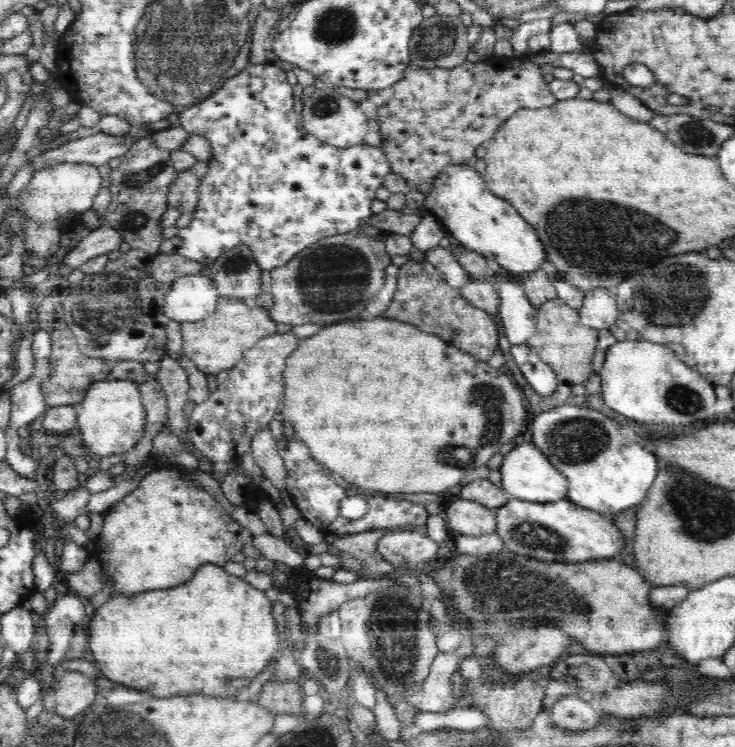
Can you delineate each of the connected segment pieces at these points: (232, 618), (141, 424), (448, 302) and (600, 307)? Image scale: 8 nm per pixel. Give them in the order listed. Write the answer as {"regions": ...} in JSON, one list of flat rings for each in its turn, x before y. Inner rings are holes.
{"regions":[[[204,563,192,580,188,580,182,586,176,585,172,588,154,590,154,592,142,592,142,594,113,594,100,608,95,610,94,616,87,619,85,631,87,632,92,654,100,666,100,671,104,678,113,683,120,682,128,688,136,688,142,692,148,692,156,698,168,698,168,696,178,696,178,694,204,694,204,696,216,696,220,698,238,697,238,690,248,687,256,676,259,676,272,662,272,659,280,655,281,636,277,628,276,620,273,618,272,596,268,596,265,591,256,589,246,583,242,577,238,577,224,571,223,567,212,563]],[[112,380,92,383,77,413,81,442,89,454,110,456,132,450,144,436,147,412,144,408,139,385,129,380]],[[428,260,420,263,408,261,399,268,399,278,392,302,382,314,386,318,396,318,406,324,418,326,420,330,439,336,449,345,468,353,476,360,487,362,498,350,498,326,485,310,476,308,460,296,441,273]],[[615,287,587,290,578,311,582,325,598,331,602,328,609,329,619,314]]]}

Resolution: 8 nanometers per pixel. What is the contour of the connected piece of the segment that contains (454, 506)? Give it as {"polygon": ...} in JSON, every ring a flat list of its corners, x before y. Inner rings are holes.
{"polygon":[[455,498,444,504,443,515,453,535,482,536,496,533,495,510,480,503]]}

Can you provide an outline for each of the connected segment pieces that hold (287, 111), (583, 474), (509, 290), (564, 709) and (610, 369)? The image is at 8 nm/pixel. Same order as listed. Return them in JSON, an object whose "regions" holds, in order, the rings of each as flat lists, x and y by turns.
{"regions":[[[270,63,252,64,244,68,242,72,232,76,230,80,212,93,208,100,202,100,198,104,185,108,184,112,178,113,177,125,184,128,186,133,197,134,206,138,212,147,212,154,208,158,208,172,200,179,198,185,198,205,193,212,191,221,184,227,179,228,178,233,169,239,163,239,160,244,160,250,157,254,180,255,186,259,201,263,205,269,212,267,214,262,222,256,224,252,238,245,246,245,252,251,256,259,256,265,260,266,262,271,272,271,276,268,285,266,294,256,298,255,305,248,311,247,312,244,318,243,319,240,327,236,344,234,358,228,362,224,370,223,373,212,371,206,376,200,377,191,381,188,383,179,387,174,391,174,391,165,384,155,383,150,370,144,356,144,349,148,336,148,330,144,321,142,316,136,305,131,303,119,300,114,294,111,294,90,292,85,286,79,286,72,279,66]],[[591,405,588,407,582,408,582,406,558,406,557,408,552,408,548,412,542,412,539,415,534,416,536,420,530,424,530,429,532,430,532,440,531,443,538,449,540,449,544,456,547,456,547,459,554,465,556,470,559,470,567,479,568,479,568,492,567,499,578,506,584,506,584,508,590,508,590,510,596,510,600,514,616,514,616,512,622,512,632,506,640,504,647,495,648,489,652,486,652,483,656,480,657,472,660,469,656,456,650,451,642,446,638,446,636,442,630,442,618,428,618,424,612,420,612,418,606,416,599,412,596,406]],[[520,281,501,283,498,288,500,297,499,315,505,335,511,345,527,344,535,335,537,324,535,307,526,296]],[[574,695,561,696,550,709,552,723,566,731,589,731,601,719,588,701]],[[646,341,617,342,605,350,601,378,602,404,616,413,642,424,658,435,680,433,680,428,700,426,692,424,700,418,714,418,714,403,718,400,714,387,698,371,682,362,672,349]]]}

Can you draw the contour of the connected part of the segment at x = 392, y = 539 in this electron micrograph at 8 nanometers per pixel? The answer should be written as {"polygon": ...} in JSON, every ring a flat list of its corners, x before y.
{"polygon":[[392,531,382,536,376,544,378,554,386,562,397,567,401,565,432,562,438,554,440,544,430,539,428,535,417,531]]}

